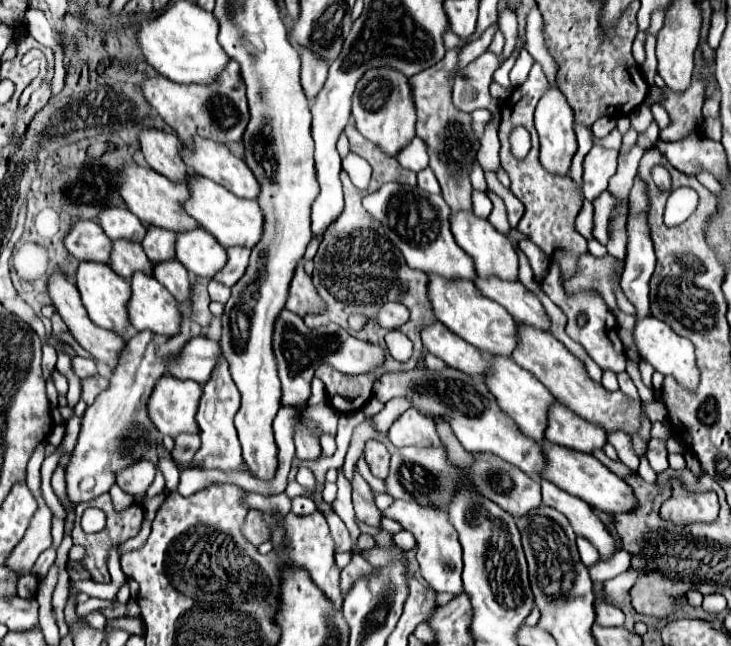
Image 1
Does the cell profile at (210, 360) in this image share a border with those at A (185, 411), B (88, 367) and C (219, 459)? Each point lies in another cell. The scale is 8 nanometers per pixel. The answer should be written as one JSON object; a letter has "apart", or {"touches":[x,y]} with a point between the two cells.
{"A":{"touches":[186,379]},"B":"apart","C":{"touches":[213,372]}}

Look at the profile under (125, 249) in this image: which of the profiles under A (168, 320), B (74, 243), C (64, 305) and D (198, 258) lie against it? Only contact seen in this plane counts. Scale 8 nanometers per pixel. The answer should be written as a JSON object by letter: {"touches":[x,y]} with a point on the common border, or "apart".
{"A":{"touches":[139,271]},"B":{"touches":[110,251]},"C":"apart","D":"apart"}

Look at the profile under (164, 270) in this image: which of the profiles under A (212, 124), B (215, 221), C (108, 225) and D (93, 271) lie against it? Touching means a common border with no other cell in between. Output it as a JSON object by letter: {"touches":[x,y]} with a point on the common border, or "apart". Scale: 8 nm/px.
{"A":"apart","B":"apart","C":"apart","D":"apart"}

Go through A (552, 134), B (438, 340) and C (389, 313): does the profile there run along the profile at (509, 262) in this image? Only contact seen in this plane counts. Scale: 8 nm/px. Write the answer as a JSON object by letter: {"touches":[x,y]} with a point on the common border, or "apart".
{"A":"apart","B":"apart","C":"apart"}

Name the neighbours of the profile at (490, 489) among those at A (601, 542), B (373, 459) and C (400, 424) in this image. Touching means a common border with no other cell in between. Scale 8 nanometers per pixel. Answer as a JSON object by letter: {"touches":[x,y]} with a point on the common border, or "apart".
{"A":{"touches":[540,492]},"B":{"touches":[386,447]},"C":{"touches":[409,445]}}

